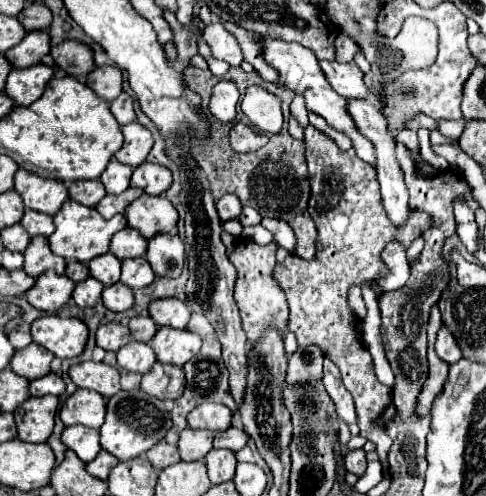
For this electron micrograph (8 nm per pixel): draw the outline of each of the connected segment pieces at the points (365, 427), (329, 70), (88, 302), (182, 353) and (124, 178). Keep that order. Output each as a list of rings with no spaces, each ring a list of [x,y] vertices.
[[[306,126],[306,162],[308,162],[308,180],[310,180],[310,202],[308,212],[316,224],[316,256],[314,260],[296,260],[290,256],[276,266],[274,280],[286,292],[290,318],[288,330],[296,334],[298,346],[306,348],[316,344],[324,356],[336,362],[342,372],[344,386],[354,396],[358,410],[360,434],[376,444],[378,458],[386,468],[386,454],[392,446],[392,440],[376,426],[382,410],[390,404],[390,388],[380,384],[374,374],[374,362],[366,350],[360,334],[356,334],[358,320],[348,304],[350,286],[366,286],[380,282],[388,270],[380,258],[384,246],[392,240],[402,242],[408,248],[414,238],[422,236],[424,230],[432,226],[430,214],[409,209],[409,218],[405,226],[396,228],[386,208],[382,206],[380,186],[376,180],[376,170],[360,160],[354,150],[340,150],[332,138],[320,130]]]
[[[320,62],[330,86],[344,98],[366,98],[370,90],[364,84],[364,76],[360,68],[352,64],[338,64],[338,62]]]
[[[90,276],[90,278],[86,278],[84,282],[76,284],[76,290],[74,290],[72,298],[74,298],[74,302],[76,302],[80,308],[96,306],[98,300],[102,298],[102,290],[104,290],[104,284]]]
[[[158,328],[156,336],[150,340],[158,362],[184,366],[194,358],[202,346],[202,338],[190,330],[178,328]]]
[[[112,160],[102,172],[100,180],[108,194],[122,194],[130,186],[130,176],[132,176],[132,166]]]

